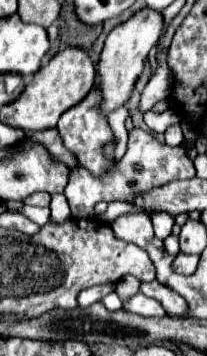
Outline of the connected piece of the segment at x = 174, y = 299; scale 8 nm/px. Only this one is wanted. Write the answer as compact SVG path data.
M158 280L142 282L142 284L140 284L140 292L142 292L144 296L150 296L150 298L158 300L158 302L162 304L162 308L164 308L168 314L180 316L180 314L186 310L184 298L182 298L178 292L172 292L172 288L160 284Z

